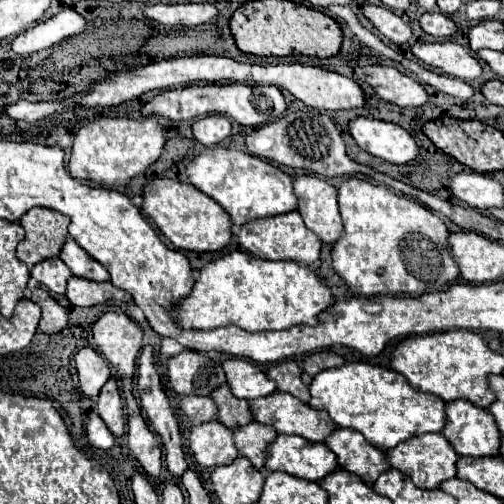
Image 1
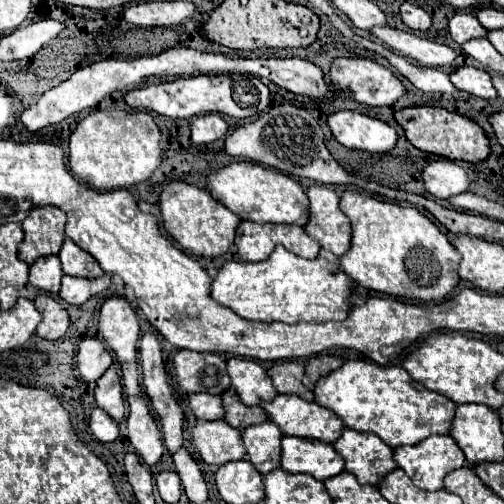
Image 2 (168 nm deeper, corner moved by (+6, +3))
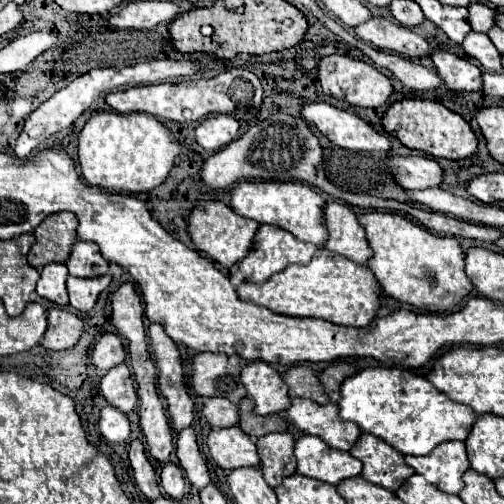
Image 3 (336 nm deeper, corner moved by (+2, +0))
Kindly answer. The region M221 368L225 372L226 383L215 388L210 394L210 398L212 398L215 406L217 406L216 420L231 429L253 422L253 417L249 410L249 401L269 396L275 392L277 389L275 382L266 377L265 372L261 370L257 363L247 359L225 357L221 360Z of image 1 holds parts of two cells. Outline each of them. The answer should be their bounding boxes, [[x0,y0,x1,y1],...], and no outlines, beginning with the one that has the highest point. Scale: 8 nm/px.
[[221,357,276,400],[210,383,253,428]]

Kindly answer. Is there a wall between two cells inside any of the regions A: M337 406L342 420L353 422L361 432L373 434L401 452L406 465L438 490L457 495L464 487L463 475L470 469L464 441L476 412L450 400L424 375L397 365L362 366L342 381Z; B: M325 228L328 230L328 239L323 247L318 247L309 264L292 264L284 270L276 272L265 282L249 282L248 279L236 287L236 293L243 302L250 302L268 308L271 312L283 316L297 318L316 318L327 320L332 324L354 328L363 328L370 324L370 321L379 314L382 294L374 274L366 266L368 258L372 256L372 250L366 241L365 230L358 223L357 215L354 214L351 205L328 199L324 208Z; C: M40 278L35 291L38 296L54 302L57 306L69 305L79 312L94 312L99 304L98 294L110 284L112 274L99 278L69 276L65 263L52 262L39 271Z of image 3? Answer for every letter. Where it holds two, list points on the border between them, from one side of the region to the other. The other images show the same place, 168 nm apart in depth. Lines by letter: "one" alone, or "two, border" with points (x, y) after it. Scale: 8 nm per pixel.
A: two, border (463, 441), (442, 441), (423, 455), (405, 455)
B: two, border (322, 247), (344, 255), (355, 263), (363, 263), (365, 265)
C: two, border (68, 275), (65, 280), (65, 286), (69, 304)

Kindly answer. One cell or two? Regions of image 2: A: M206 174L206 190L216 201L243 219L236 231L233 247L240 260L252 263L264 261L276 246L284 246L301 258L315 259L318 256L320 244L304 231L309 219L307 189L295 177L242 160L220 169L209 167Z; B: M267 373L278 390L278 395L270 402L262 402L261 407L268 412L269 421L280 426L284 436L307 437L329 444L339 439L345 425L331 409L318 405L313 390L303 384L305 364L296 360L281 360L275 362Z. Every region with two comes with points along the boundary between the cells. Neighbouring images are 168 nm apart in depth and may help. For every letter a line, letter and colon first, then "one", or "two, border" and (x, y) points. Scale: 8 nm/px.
A: two, border (243, 220), (248, 219), (262, 223), (291, 223), (298, 224), (303, 228)
B: two, border (278, 394), (293, 393), (314, 402)

